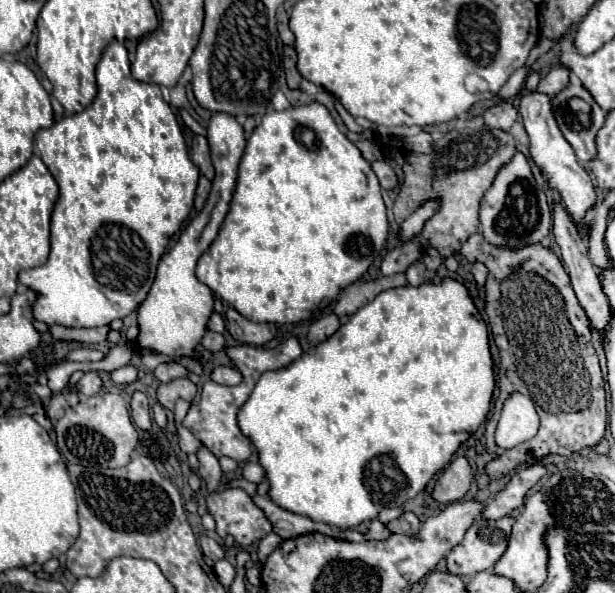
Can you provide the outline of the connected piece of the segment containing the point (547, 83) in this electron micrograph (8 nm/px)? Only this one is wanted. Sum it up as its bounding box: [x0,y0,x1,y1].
[536,67,570,95]

